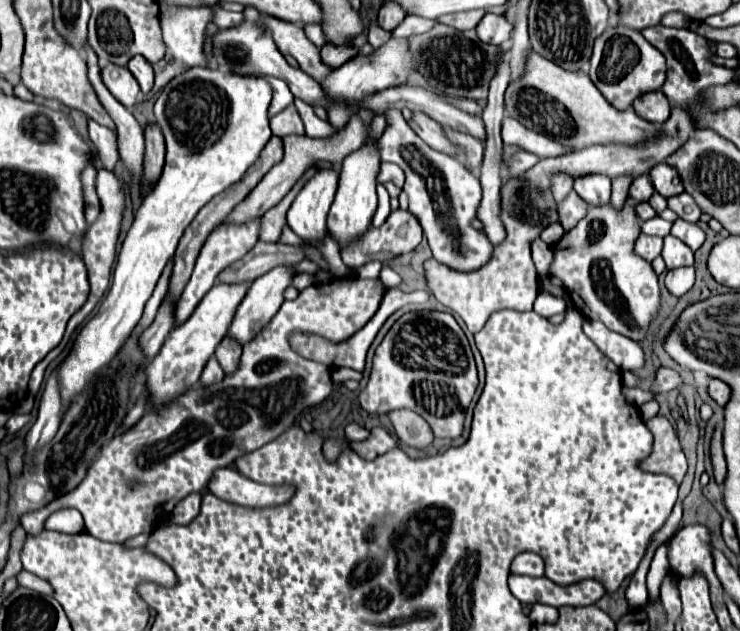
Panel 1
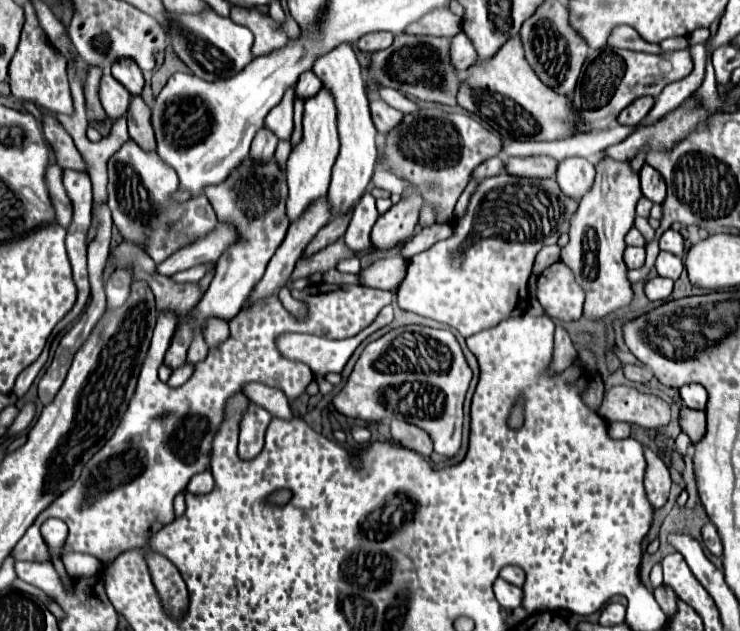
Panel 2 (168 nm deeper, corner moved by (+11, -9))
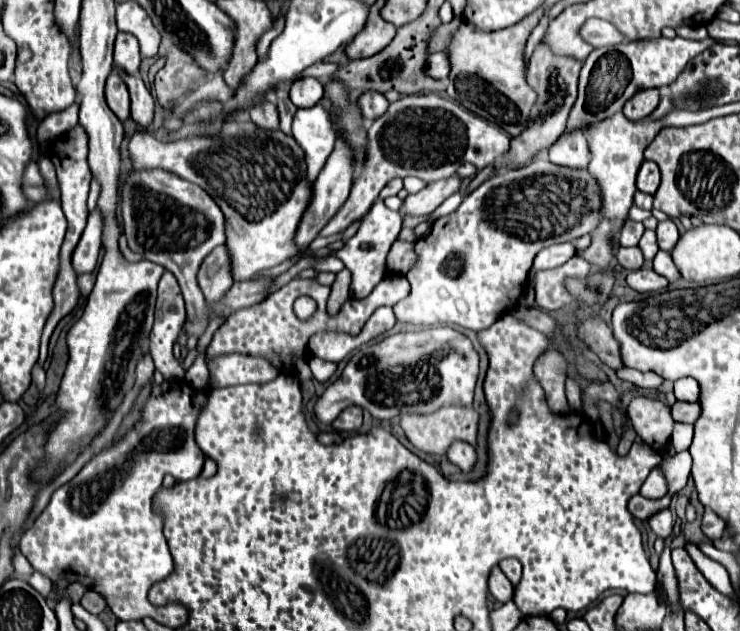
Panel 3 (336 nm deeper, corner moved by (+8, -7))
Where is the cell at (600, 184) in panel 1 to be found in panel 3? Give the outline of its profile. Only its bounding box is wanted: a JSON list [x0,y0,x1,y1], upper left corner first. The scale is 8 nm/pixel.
[549,131,591,169]

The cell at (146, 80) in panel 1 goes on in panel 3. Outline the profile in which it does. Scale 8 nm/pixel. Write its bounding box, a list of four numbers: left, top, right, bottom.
[115,33,141,75]

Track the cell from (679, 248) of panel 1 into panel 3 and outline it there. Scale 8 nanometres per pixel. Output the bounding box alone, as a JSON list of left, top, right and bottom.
[653,251,681,283]

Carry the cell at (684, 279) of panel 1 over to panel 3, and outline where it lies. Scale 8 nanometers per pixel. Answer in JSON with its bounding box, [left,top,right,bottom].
[627,269,669,293]

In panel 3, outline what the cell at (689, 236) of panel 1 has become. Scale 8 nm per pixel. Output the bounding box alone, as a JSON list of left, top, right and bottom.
[655,221,679,251]

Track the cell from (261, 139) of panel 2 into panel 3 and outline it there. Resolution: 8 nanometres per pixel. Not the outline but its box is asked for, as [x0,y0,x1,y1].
[251,101,279,131]

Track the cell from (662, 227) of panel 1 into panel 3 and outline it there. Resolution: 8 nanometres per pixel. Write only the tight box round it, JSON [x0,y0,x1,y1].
[619,219,645,247]

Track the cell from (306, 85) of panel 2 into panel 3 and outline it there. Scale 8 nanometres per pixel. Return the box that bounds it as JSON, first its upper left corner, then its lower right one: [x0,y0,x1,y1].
[291,77,323,107]

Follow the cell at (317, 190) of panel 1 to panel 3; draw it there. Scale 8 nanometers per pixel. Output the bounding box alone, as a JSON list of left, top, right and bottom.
[293,103,335,183]

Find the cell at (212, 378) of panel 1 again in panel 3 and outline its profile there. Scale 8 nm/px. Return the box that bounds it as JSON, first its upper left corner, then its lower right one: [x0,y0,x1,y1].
[121,169,225,337]

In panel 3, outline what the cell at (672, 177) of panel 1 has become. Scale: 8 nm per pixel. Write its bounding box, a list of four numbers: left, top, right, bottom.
[637,161,661,195]

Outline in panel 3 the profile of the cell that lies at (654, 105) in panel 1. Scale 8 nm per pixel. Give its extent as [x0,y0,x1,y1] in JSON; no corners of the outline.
[623,89,659,121]

